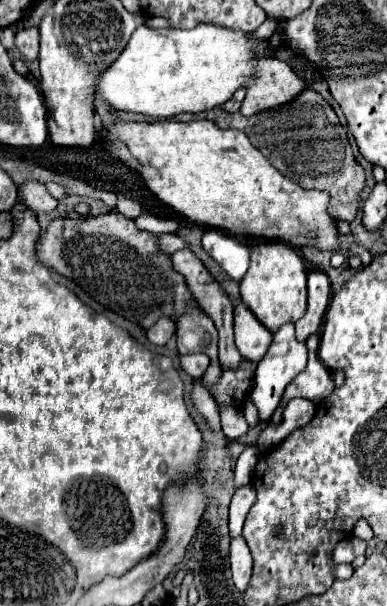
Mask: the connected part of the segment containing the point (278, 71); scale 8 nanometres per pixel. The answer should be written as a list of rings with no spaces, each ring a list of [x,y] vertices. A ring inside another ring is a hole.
[[[276,57],[258,59],[258,69],[252,81],[246,85],[246,97],[242,101],[240,113],[254,115],[258,111],[288,103],[304,89],[298,75]]]

